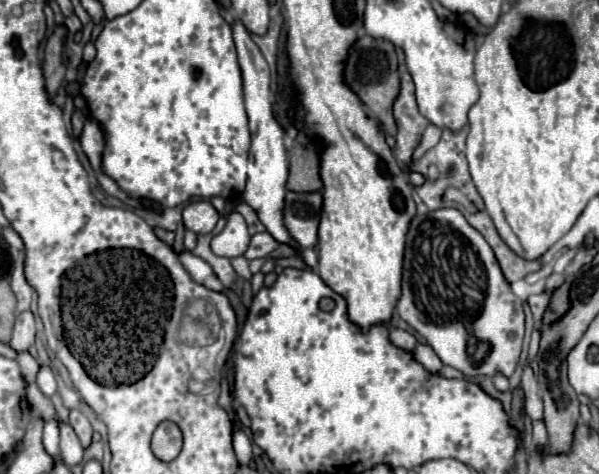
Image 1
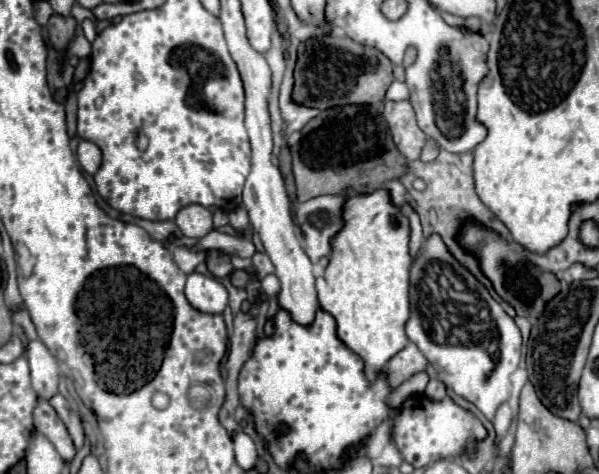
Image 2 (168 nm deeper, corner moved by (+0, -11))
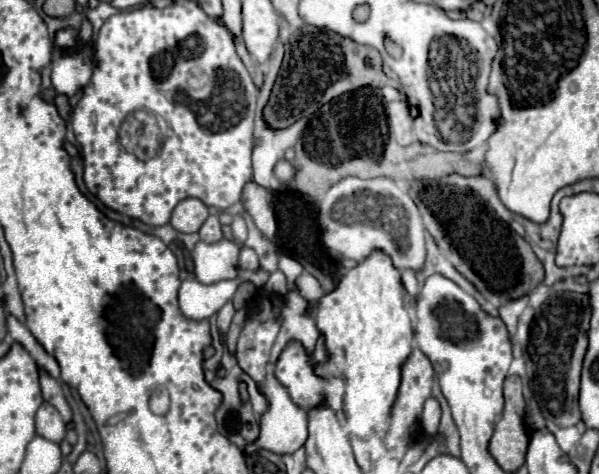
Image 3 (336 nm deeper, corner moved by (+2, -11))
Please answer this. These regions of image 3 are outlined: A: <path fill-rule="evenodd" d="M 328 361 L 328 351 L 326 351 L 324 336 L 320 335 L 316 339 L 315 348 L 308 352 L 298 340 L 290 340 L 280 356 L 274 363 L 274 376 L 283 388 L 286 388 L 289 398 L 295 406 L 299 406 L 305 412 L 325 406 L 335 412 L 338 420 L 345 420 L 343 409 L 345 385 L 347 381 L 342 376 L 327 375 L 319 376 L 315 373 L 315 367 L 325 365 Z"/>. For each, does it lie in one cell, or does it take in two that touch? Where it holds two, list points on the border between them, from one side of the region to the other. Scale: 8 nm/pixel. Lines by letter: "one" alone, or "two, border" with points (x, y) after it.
A: one

